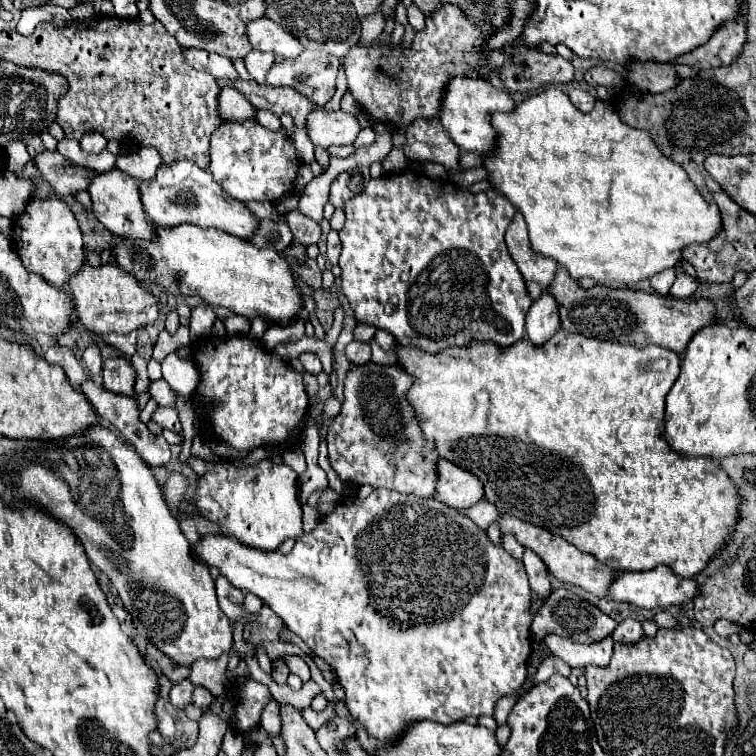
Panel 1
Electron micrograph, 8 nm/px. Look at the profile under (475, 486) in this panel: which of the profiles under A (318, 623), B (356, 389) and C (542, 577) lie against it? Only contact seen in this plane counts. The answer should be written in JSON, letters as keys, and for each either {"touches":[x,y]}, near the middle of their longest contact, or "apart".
{"A":{"touches":[448,504]},"B":{"touches":[438,476]},"C":"apart"}

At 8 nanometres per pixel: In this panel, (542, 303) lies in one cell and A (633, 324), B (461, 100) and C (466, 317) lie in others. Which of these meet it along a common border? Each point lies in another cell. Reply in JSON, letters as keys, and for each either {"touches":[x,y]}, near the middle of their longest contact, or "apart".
{"A":{"touches":[556,307]},"B":"apart","C":{"touches":[525,317]}}

